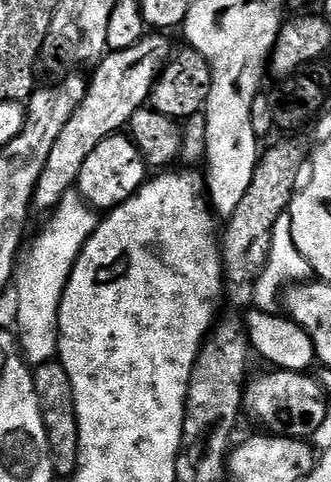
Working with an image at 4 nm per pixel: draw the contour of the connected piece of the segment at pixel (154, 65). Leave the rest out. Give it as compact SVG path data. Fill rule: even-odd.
M161 32L146 33L134 46L109 50L96 63L97 71L93 79L88 79L83 100L79 108L75 108L75 116L71 116L63 132L59 132L59 140L55 140L55 148L51 148L51 156L43 167L43 176L39 176L39 184L33 193L34 211L53 211L63 196L76 187L77 177L87 156L91 156L91 152L95 152L103 140L124 131L131 116L135 116L135 112L148 103L149 93L171 57L169 42L165 38L168 37Z

